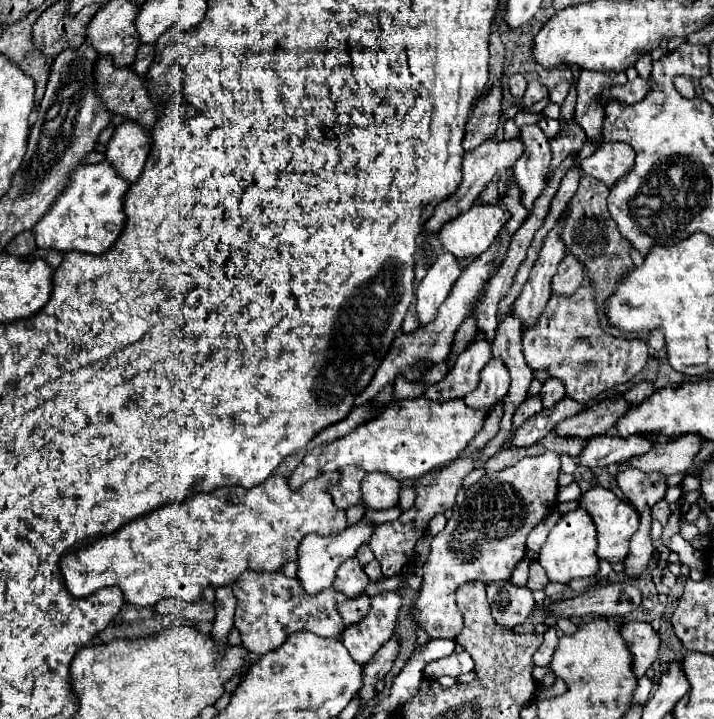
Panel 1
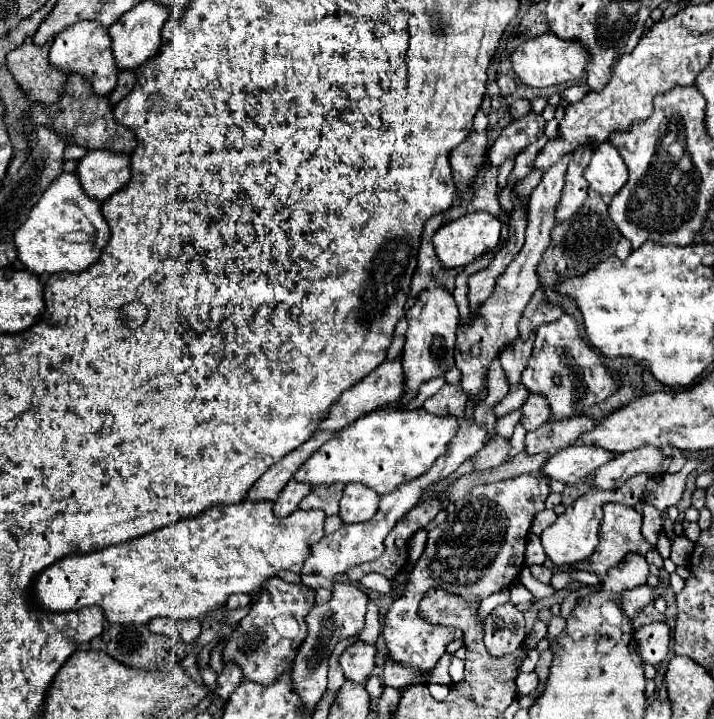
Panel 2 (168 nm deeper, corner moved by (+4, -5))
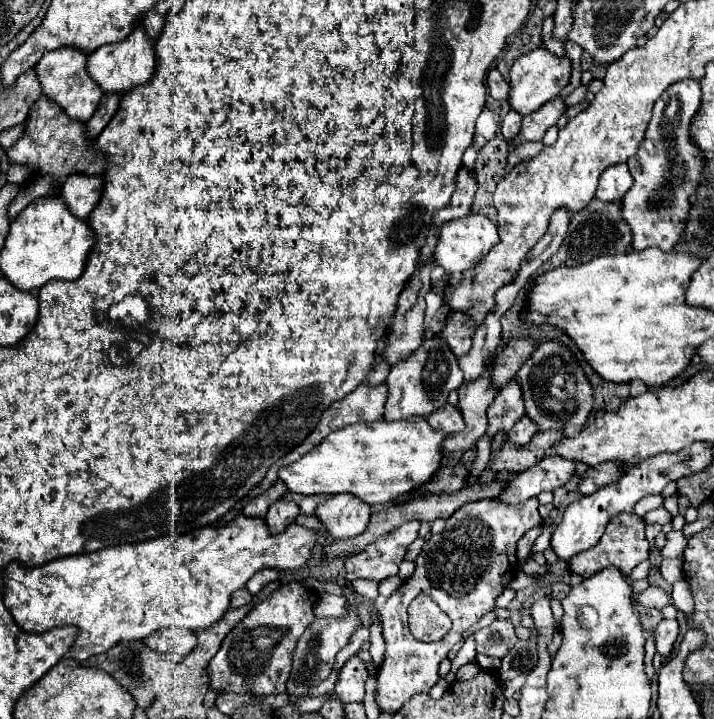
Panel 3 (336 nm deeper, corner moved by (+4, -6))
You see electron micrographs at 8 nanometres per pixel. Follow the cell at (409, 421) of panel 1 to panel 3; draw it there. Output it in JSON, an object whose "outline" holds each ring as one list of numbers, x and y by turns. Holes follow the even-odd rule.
{"outline":[[419,416,397,422,353,424,331,432,317,448,281,468,279,478,297,494,353,494,369,506,387,504,431,480,441,462,443,440,445,434,433,430]]}

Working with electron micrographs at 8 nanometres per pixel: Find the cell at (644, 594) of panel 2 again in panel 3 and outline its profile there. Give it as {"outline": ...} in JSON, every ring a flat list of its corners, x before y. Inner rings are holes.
{"outline":[[649,586,645,592,641,592,641,594,635,598,635,602,637,602,639,606,647,606,647,608,657,608,657,610,661,610,663,606,671,604,671,598,669,598,669,594,667,594,663,588]]}

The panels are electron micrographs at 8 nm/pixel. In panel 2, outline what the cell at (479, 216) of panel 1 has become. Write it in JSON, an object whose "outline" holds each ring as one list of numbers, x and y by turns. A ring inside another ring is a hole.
{"outline":[[473,211,451,223,445,223,445,227,439,227,439,231,433,235,433,245,441,263,449,269,457,269,457,267,465,267,473,263,483,253,493,251,499,243,499,235,501,235,501,223,497,217,485,211]]}

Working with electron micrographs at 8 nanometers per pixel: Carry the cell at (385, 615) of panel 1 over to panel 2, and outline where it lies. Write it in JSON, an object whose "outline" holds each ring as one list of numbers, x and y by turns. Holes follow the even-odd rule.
{"outline":[[357,641,355,645,347,647,345,653,339,657,345,677,355,683,365,683,375,667,375,653,377,647,365,641]]}

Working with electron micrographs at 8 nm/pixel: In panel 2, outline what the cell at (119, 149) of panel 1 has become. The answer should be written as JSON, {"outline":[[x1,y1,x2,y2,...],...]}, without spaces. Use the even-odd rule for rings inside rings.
{"outline":[[89,151,77,167,77,177,87,195,105,201,109,195,125,187,129,171,129,155,113,155,113,151]]}

